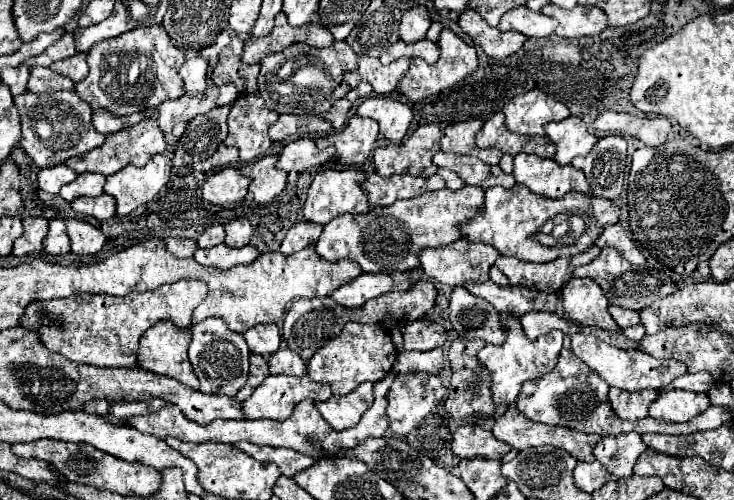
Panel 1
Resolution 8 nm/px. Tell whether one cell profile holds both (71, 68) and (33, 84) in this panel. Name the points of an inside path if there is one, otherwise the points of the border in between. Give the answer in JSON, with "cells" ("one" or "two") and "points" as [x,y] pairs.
{"cells":"two","points":[[50,67],[54,72],[57,72],[58,74],[61,74],[62,76],[69,78],[70,80],[72,80],[72,82],[75,83]]}

